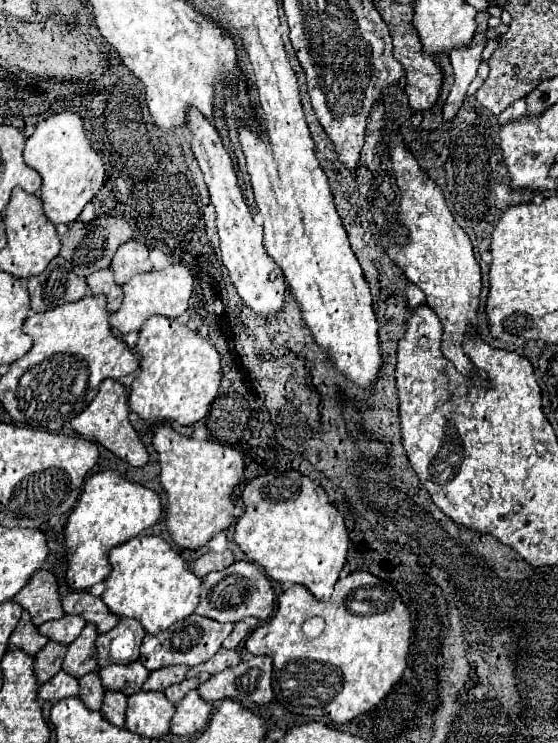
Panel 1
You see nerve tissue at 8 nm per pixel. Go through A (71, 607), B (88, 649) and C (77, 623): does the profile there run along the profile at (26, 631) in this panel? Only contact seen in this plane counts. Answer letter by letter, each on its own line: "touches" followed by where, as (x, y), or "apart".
A: apart
B: apart
C: touches (42, 633)

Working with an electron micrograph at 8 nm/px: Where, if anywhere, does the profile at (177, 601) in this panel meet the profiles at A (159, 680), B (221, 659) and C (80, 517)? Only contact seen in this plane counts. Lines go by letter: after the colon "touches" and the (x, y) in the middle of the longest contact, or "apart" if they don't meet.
A: apart
B: apart
C: touches (111, 551)

